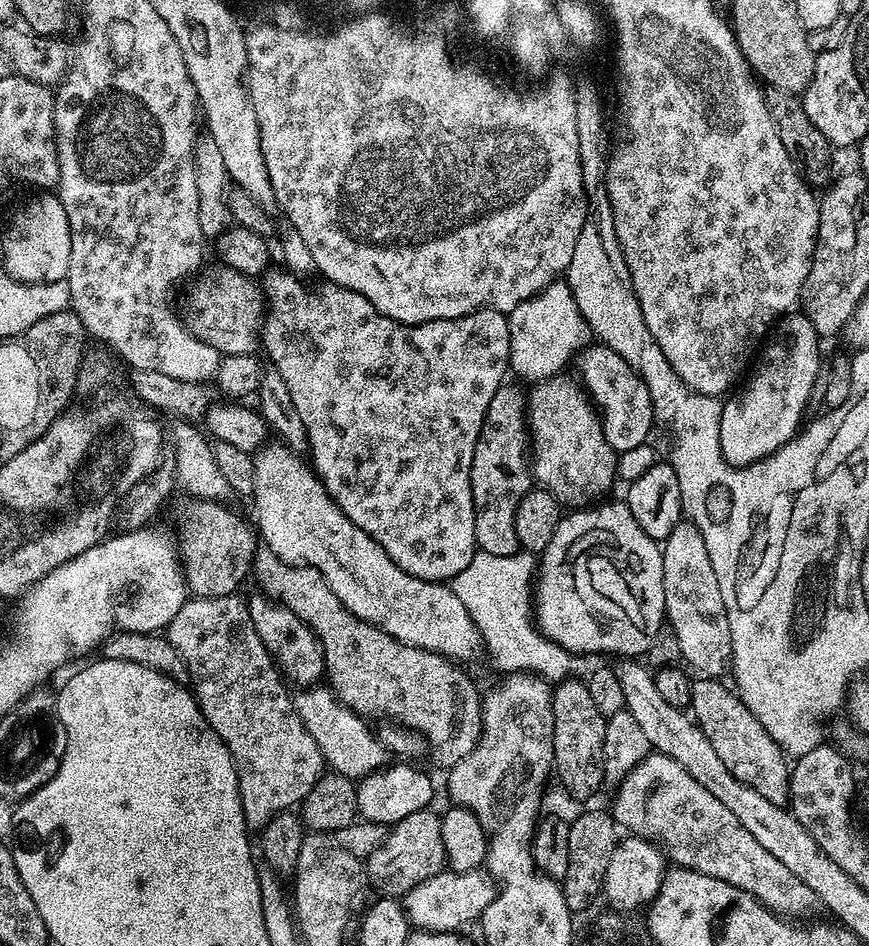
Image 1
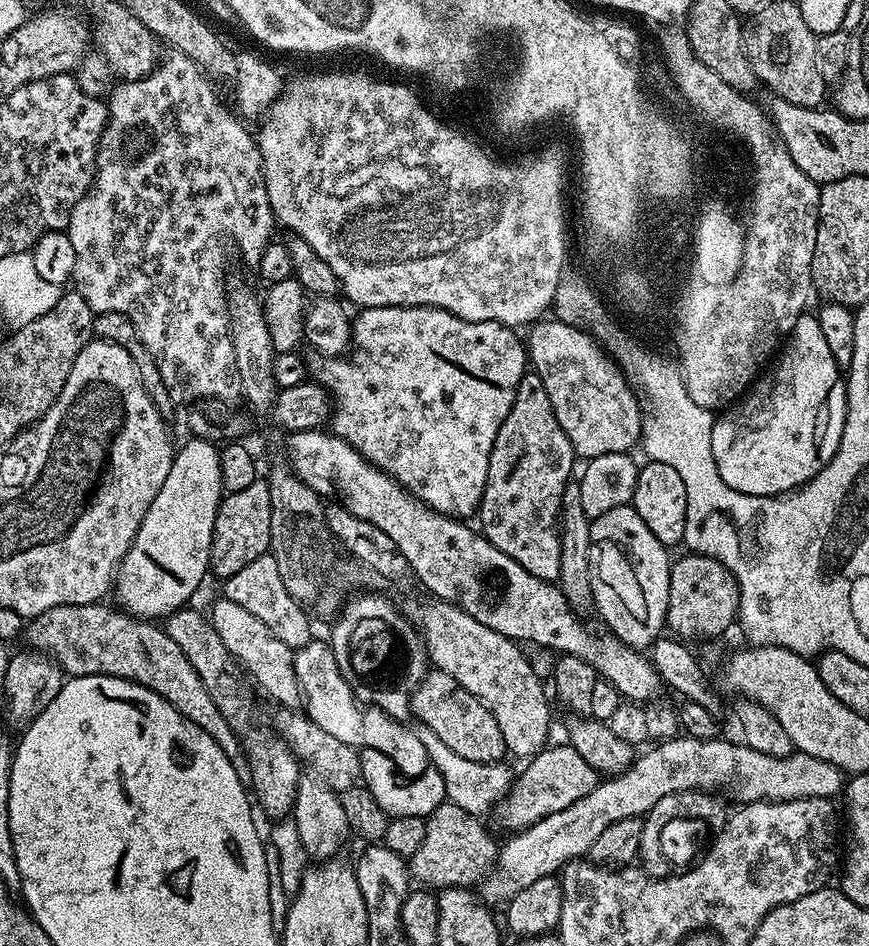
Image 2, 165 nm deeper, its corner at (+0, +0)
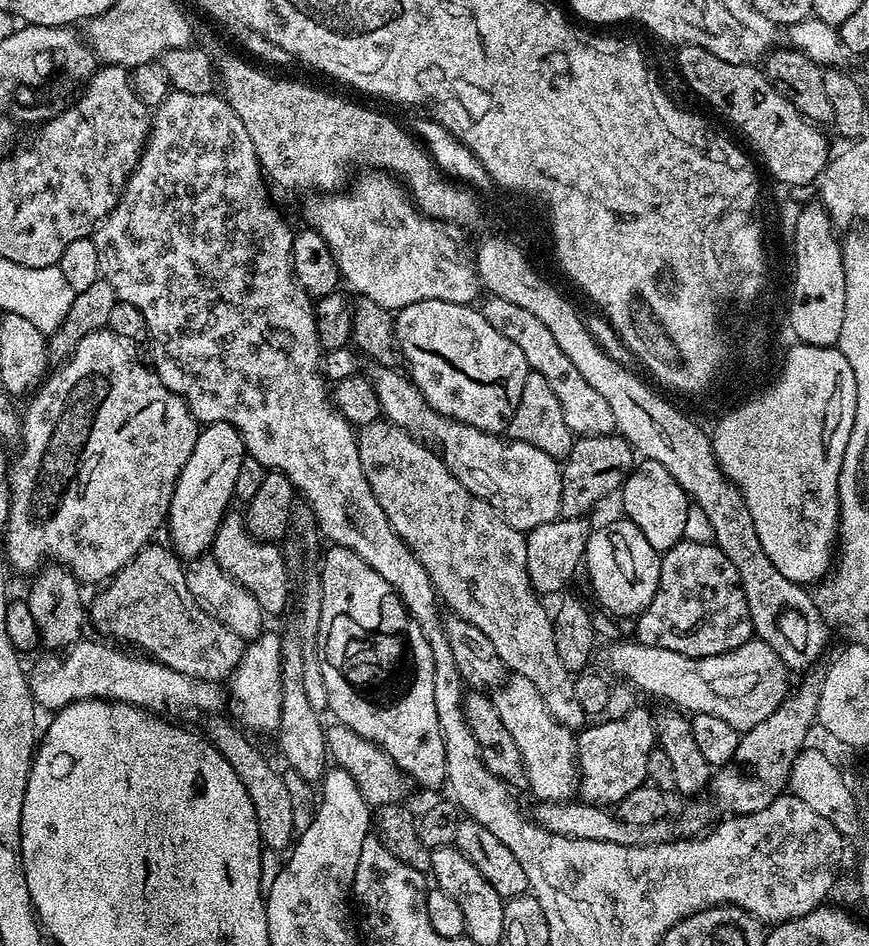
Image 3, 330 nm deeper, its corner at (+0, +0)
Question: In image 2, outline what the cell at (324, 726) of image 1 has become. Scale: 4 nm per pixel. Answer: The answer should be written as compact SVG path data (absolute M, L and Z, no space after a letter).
M217 598L212 604L210 623L218 638L222 638L222 646L226 646L232 659L251 677L259 691L261 688L270 699L277 700L280 706L288 710L295 709L301 703L298 678L292 669L293 648L286 646L286 642L278 642L278 638L266 630L265 624L254 618L254 614L248 613L244 607L238 606L238 602Z

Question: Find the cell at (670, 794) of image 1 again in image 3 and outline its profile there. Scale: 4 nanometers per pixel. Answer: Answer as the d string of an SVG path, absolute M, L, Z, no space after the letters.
M387 422L363 425L358 432L358 454L362 458L362 474L366 474L366 482L370 482L370 490L374 490L374 498L378 498L378 506L382 506L390 526L406 541L408 549L418 558L418 562L422 562L422 566L430 574L432 585L436 587L437 597L442 601L443 607L445 609L448 607L447 611L451 615L460 616L466 622L470 622L471 625L478 626L478 629L482 630L486 637L490 638L491 645L494 646L494 650L497 651L499 658L505 664L509 673L522 678L530 678L530 682L534 682L535 688L538 689L538 694L542 694L542 702L546 702L546 710L550 710L550 714L554 714L557 722L573 730L585 727L586 717L584 711L578 702L578 698L574 698L573 673L568 672L566 666L562 666L562 658L558 658L558 646L554 646L552 616L549 609L547 612L540 605L541 597L532 588L531 580L527 576L527 542L525 533L506 523L486 501L480 500L474 494L470 494L466 490L466 486L462 486L462 482L458 482L458 478L454 478L448 473L448 468L444 465L444 461L440 459L439 455L429 445L417 440L414 436L409 436L405 428L399 428L396 424Z

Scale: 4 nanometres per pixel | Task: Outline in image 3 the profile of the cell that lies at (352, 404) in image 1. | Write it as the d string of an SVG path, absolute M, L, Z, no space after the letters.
M441 300L414 302L395 313L394 327L399 355L408 363L407 375L430 407L483 432L500 434L507 429L530 369L522 350L490 326L479 307Z

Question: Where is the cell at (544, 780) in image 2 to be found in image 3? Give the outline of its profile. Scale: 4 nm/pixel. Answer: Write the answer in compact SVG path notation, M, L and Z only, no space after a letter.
M635 707L622 720L604 718L579 729L576 742L578 796L583 803L614 806L626 798L630 790L638 790L638 786L648 780L646 760L658 741L653 713L643 712L642 708Z

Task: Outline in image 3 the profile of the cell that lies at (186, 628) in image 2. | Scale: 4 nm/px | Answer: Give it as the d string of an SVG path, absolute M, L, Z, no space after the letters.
M159 542L147 544L97 591L101 592L87 605L87 619L91 627L93 624L102 635L125 640L128 644L137 644L144 651L141 653L147 654L170 670L178 670L178 674L186 674L195 680L227 681L230 673L237 668L240 659L244 657L246 641L238 634L234 634L234 630L222 626L222 622L211 616L200 605L200 601L194 598L194 594L190 594L184 581L184 570L185 565L169 547L164 545L163 548Z

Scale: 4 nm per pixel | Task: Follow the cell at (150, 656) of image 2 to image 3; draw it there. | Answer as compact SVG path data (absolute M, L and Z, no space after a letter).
M211 717L208 724L207 737L216 749L230 762L238 780L242 782L246 792L254 803L254 818L258 818L258 834L264 848L272 848L283 853L291 849L294 843L293 807L290 792L284 783L281 773L274 770L267 762L265 756L248 740L249 736L243 729L229 719Z

